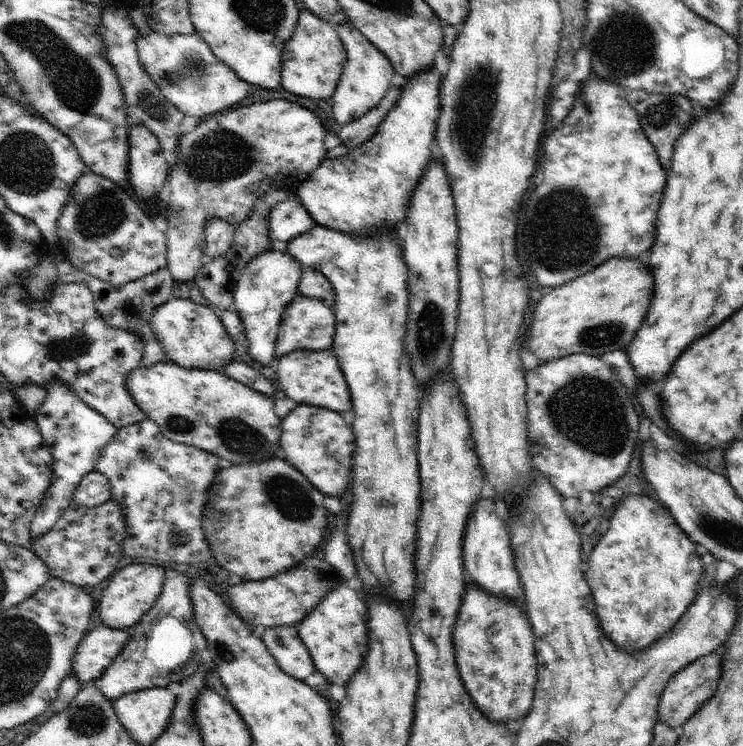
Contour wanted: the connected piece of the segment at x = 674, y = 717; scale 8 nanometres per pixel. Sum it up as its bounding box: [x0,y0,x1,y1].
[660,652,722,728]

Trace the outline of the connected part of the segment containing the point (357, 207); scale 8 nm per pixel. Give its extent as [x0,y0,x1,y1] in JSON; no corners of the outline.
[292,68,443,236]

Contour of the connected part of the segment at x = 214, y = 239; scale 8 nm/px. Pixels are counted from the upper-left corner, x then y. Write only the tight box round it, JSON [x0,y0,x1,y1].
[204,218,237,261]

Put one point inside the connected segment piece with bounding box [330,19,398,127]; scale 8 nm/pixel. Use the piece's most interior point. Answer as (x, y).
(367, 75)

